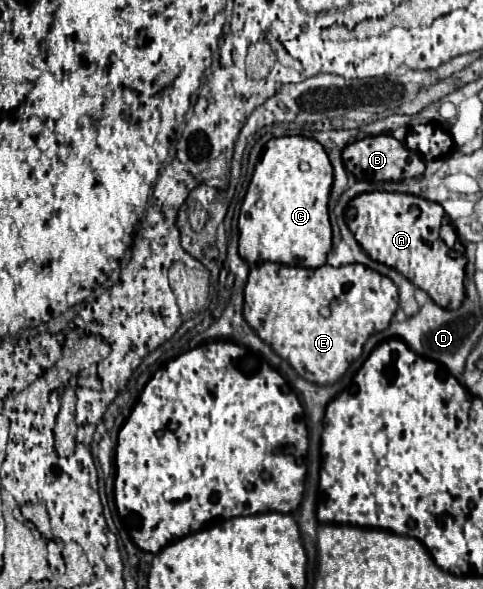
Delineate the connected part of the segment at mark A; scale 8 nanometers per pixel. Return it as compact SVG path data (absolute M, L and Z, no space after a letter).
M362 193L348 203L346 223L352 229L356 241L374 259L396 271L404 273L416 287L424 289L440 307L458 309L466 297L466 255L464 245L456 243L448 247L440 237L440 225L444 221L442 205L408 195L408 193Z

